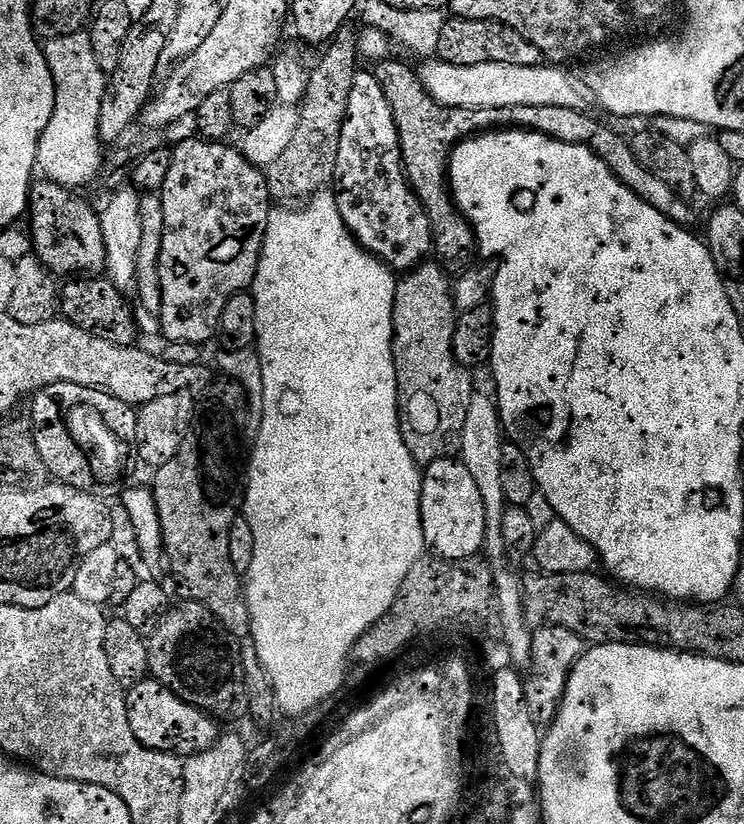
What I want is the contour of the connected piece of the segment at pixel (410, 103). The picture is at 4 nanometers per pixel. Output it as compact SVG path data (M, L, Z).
M389 58L387 60L379 61L375 65L374 71L376 73L376 77L378 78L378 82L382 86L382 90L386 94L386 102L390 102L390 110L394 110L394 122L398 126L398 138L400 139L400 156L404 159L404 174L409 184L412 185L413 192L416 193L416 197L419 198L421 206L426 210L426 214L430 218L430 222L432 223L432 242L434 245L434 256L438 261L441 268L444 269L445 272L448 273L449 277L459 278L465 273L469 271L468 267L472 264L472 259L477 259L478 249L476 246L476 235L474 234L474 230L469 226L467 220L464 219L460 214L459 208L456 206L456 201L452 198L452 193L448 186L448 160L452 157L452 149L456 147L457 144L460 143L461 140L467 140L469 136L477 135L481 132L486 132L489 130L503 130L505 128L522 128L530 132L541 132L542 134L546 134L550 138L554 138L555 140L561 140L562 142L570 142L571 144L577 144L578 146L586 146L590 149L594 154L598 154L602 158L602 162L606 162L606 166L610 166L610 170L614 173L614 175L622 181L627 188L633 192L634 194L638 194L638 198L642 198L642 202L646 202L650 206L654 206L654 210L658 210L661 212L666 218L670 218L670 222L674 222L675 224L681 226L691 225L692 220L692 204L687 200L683 200L678 194L674 194L674 190L670 190L670 186L666 186L666 182L662 182L662 178L654 178L654 174L650 174L650 170L646 170L646 166L642 166L642 162L638 162L638 158L634 158L634 150L632 149L632 145L630 143L629 137L626 135L619 136L618 133L615 132L614 129L611 128L608 124L603 124L600 120L595 120L592 116L587 116L587 111L581 110L579 108L571 108L570 106L514 106L513 108L446 108L443 107L439 102L436 101L432 95L429 94L428 91L424 88L424 83L420 81L419 75L417 71L413 68L407 68L406 65L402 64L400 61L395 60L395 58Z

